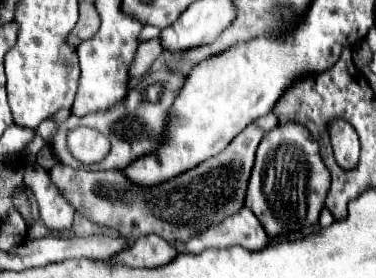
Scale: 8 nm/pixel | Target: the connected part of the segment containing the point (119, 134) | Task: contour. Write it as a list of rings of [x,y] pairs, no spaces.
[[[161,69],[159,75],[147,75],[137,87],[129,89],[127,95],[115,103],[115,107],[109,107],[107,111],[97,111],[97,113],[91,113],[91,115],[85,115],[85,117],[77,117],[77,115],[71,115],[71,111],[57,111],[51,119],[55,123],[59,123],[57,127],[57,133],[53,135],[51,139],[51,149],[53,153],[59,157],[59,161],[63,165],[71,165],[71,167],[81,167],[79,161],[75,161],[71,157],[71,153],[67,151],[67,131],[71,127],[77,127],[77,125],[85,125],[85,127],[93,127],[97,131],[101,131],[109,141],[111,141],[111,151],[107,153],[107,157],[99,163],[93,163],[89,165],[87,169],[95,169],[95,171],[107,171],[107,169],[123,169],[127,163],[131,163],[133,159],[137,159],[139,155],[147,153],[147,151],[153,151],[157,145],[159,145],[159,139],[163,137],[163,129],[165,129],[165,117],[167,117],[167,111],[173,103],[173,99],[177,97],[181,85],[183,85],[185,77],[171,71],[171,69]]]

